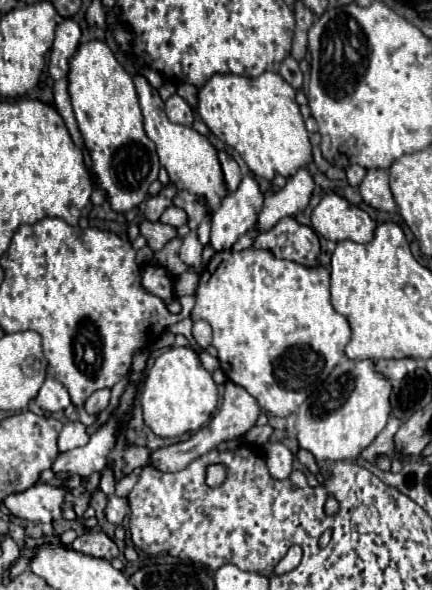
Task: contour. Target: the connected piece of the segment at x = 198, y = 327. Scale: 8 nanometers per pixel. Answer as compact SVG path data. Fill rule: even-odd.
M195 321L193 323L193 337L203 349L207 349L211 345L211 339L213 339L211 337L211 325L207 325L205 321Z

